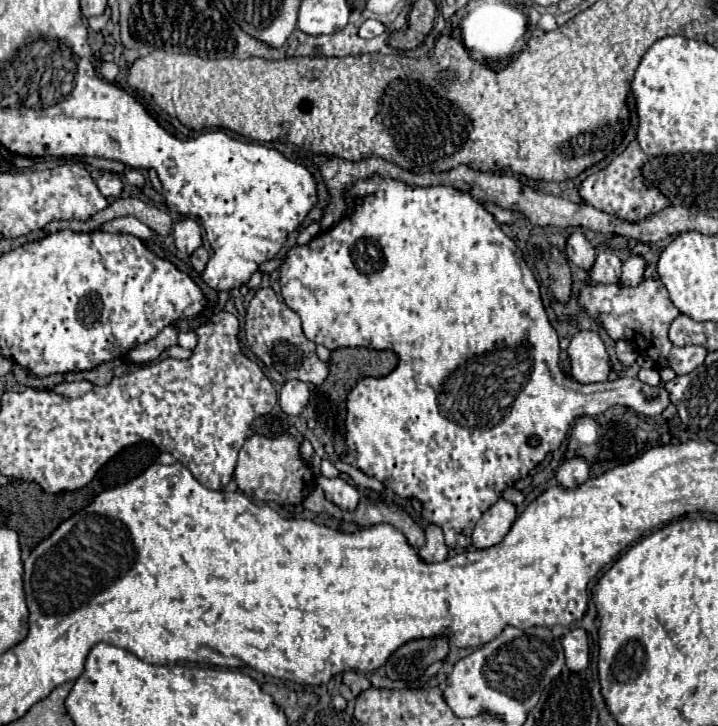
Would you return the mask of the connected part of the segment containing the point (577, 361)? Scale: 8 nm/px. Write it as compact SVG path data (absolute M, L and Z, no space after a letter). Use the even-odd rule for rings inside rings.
M578 331L570 341L568 355L572 363L572 379L578 383L588 385L608 379L608 353L596 331Z

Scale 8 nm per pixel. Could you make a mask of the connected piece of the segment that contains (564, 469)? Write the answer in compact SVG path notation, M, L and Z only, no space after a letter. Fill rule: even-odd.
M570 459L570 461L562 461L562 465L556 471L556 479L560 481L562 487L566 489L574 489L578 485L582 485L588 479L588 463L584 459Z

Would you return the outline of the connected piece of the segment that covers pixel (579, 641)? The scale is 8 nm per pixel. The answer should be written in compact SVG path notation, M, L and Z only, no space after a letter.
M576 627L562 637L562 649L566 655L566 667L570 671L586 669L586 665L588 665L588 637L582 627Z

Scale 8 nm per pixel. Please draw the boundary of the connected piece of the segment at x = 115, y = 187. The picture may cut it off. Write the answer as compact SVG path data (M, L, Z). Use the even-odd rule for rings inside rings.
M104 171L98 179L96 179L96 187L100 189L100 193L108 199L114 199L114 197L120 197L122 193L122 179L116 175L116 173L108 173Z

